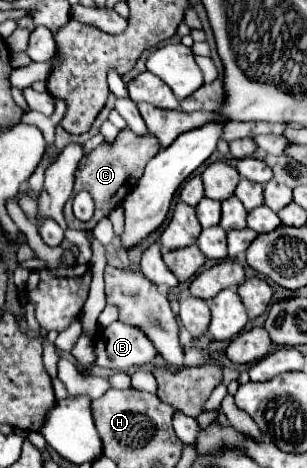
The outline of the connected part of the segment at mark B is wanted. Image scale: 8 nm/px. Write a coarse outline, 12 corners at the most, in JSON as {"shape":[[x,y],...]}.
{"shape":[[112,322],[96,334],[96,364],[132,372],[158,354],[148,336]]}

